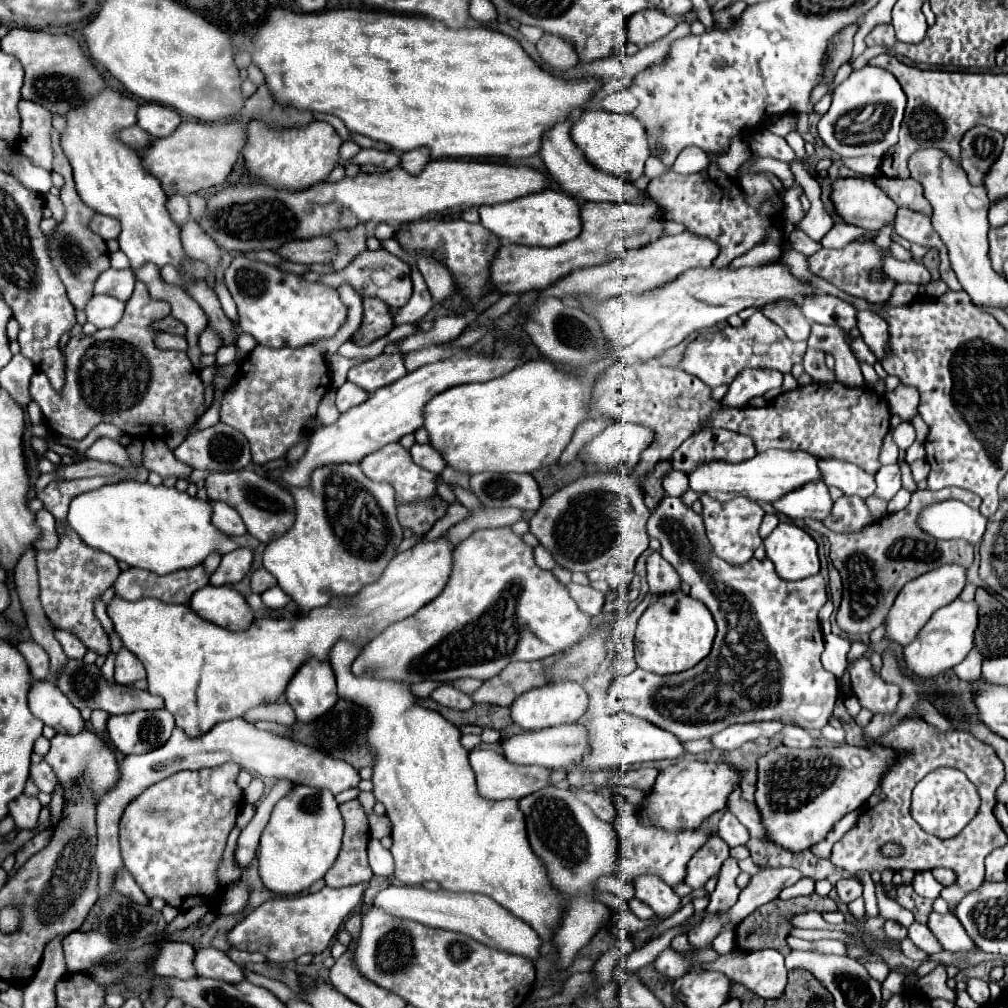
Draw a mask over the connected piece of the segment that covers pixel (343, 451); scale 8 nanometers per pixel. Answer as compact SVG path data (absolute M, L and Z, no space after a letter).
M504 343L504 349L500 349L500 357L466 357L466 359L452 359L452 361L440 361L432 365L424 365L408 375L402 377L402 381L396 381L392 385L386 385L372 393L368 401L364 401L358 407L348 409L348 413L342 413L340 419L334 425L318 427L312 437L310 445L302 459L296 461L294 467L286 467L282 473L284 483L292 487L304 487L310 481L312 469L320 465L334 465L334 463L358 463L362 457L370 455L372 451L400 441L404 435L414 433L424 425L424 407L426 403L442 393L444 389L452 385L462 383L480 383L490 381L492 377L500 377L500 373L506 373L508 369L516 367L520 359L520 347Z

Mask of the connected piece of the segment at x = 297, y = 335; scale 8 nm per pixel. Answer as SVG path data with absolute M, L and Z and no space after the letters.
M236 255L226 269L226 287L238 305L240 329L268 347L304 347L314 341L330 339L346 323L346 305L330 285L306 281L302 275L282 271L274 265L256 261L250 255Z

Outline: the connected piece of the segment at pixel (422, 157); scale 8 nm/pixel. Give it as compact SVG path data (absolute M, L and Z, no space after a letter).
M420 147L420 149L414 149L414 151L400 155L400 167L410 171L412 175L422 173L422 169L426 167L428 161L430 161L430 149L428 147Z

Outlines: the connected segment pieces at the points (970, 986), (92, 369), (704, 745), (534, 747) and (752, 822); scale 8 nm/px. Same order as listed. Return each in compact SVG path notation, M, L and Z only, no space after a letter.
M971 978L967 981L966 991L979 1005L985 1004L990 997L988 983L979 978Z
M136 281L136 289L132 297L126 301L126 311L118 325L110 329L100 329L94 335L70 337L66 345L66 383L60 391L54 391L44 373L34 373L30 383L30 397L40 405L44 421L48 423L52 433L80 441L98 423L108 421L118 425L130 437L144 435L164 437L176 429L188 427L202 415L204 385L198 377L198 371L192 367L188 355L184 351L160 351L152 343L154 331L150 329L150 323L166 317L168 313L171 313L170 303L152 299L146 285L142 281Z
M700 739L700 741L686 741L686 743L682 743L682 747L684 747L684 751L686 751L686 753L692 753L692 755L712 749L712 745L708 745L708 739Z
M560 725L540 731L526 731L502 741L502 755L516 765L542 765L548 769L560 769L578 763L580 757L584 757L584 753L586 753L586 733L582 725Z
M740 785L728 795L726 807L728 807L728 809L738 817L738 821L750 831L750 837L764 839L764 829L762 829L762 823L760 823L760 815L756 815L756 805L754 805L754 803L746 803L746 801L742 799L742 787L740 787Z

